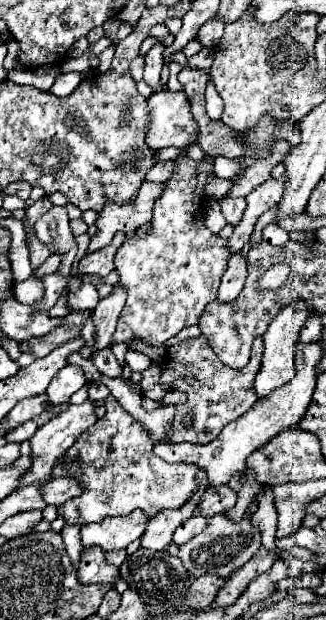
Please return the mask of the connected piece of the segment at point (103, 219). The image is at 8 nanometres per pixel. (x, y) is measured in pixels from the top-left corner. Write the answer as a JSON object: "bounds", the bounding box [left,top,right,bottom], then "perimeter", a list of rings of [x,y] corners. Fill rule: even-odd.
{"bounds":[89,181,163,251],"perimeter":[[[145,181],[137,193],[137,199],[127,203],[127,205],[115,205],[115,203],[105,203],[103,211],[99,213],[95,225],[99,227],[99,233],[91,237],[89,251],[103,249],[105,245],[111,243],[115,233],[123,231],[131,235],[137,227],[143,223],[149,223],[153,217],[153,205],[157,197],[163,191],[163,183],[151,183]]]}

